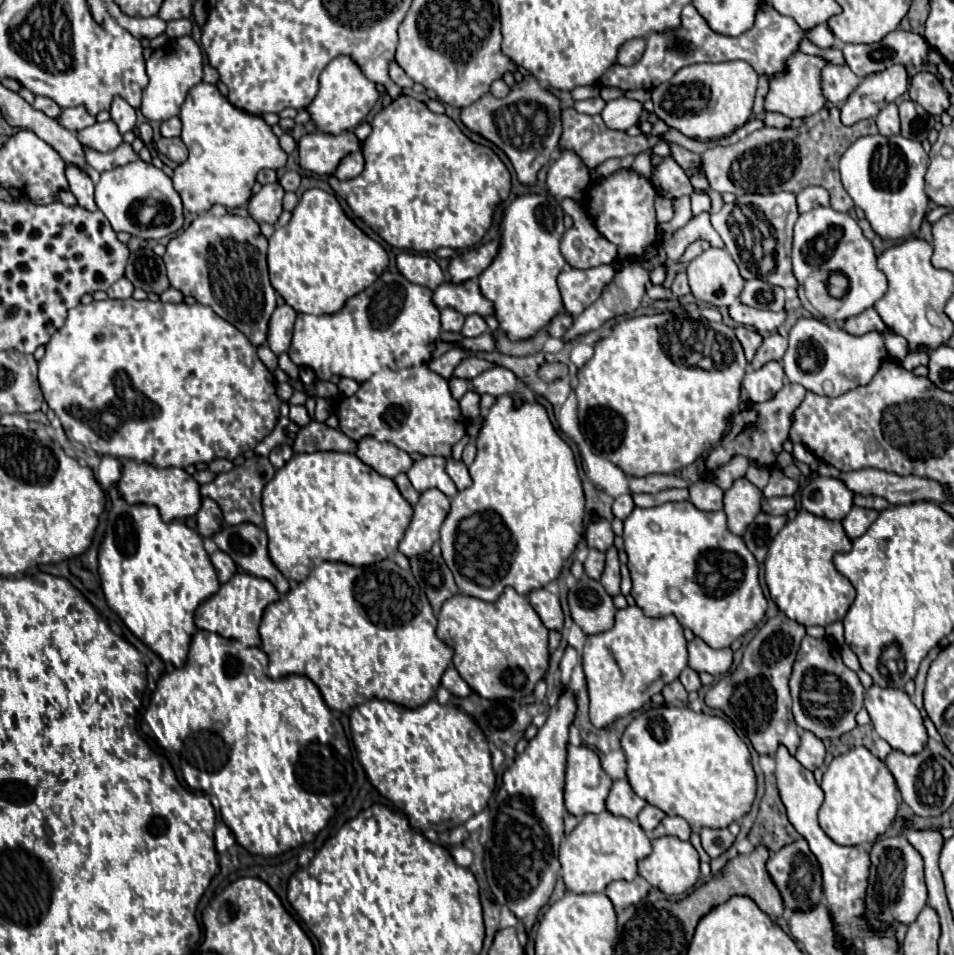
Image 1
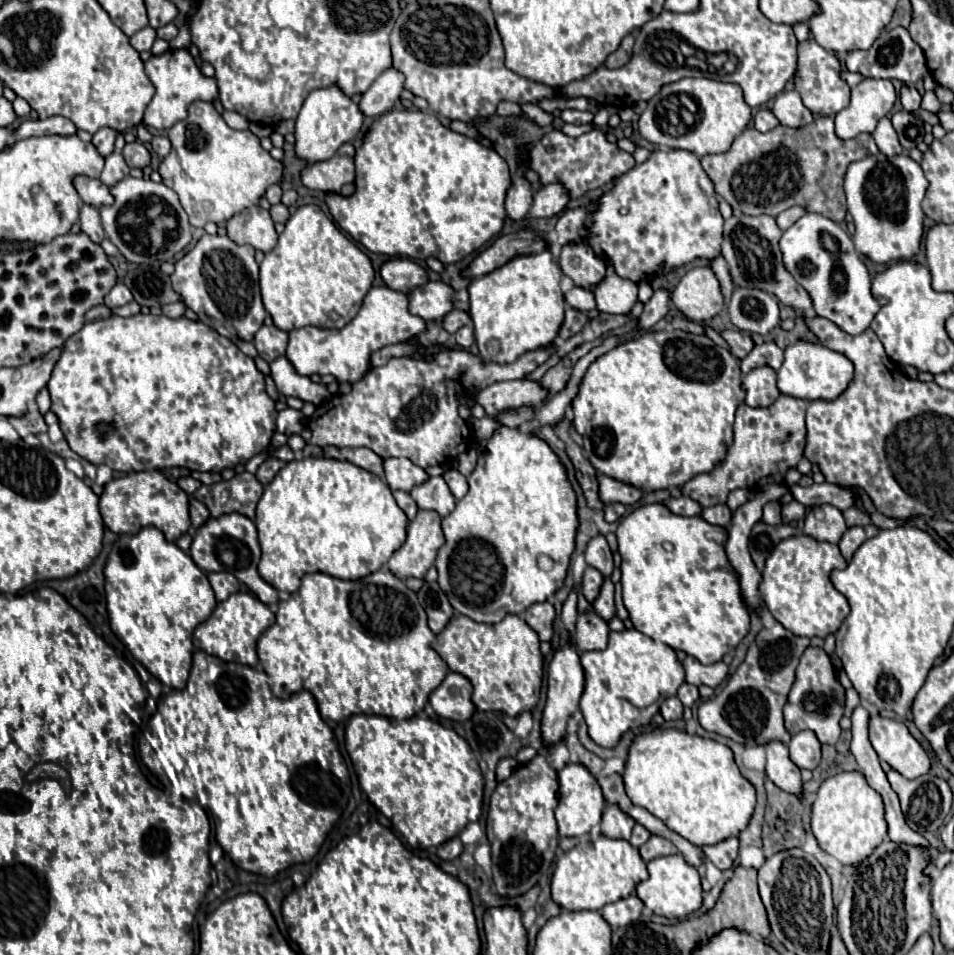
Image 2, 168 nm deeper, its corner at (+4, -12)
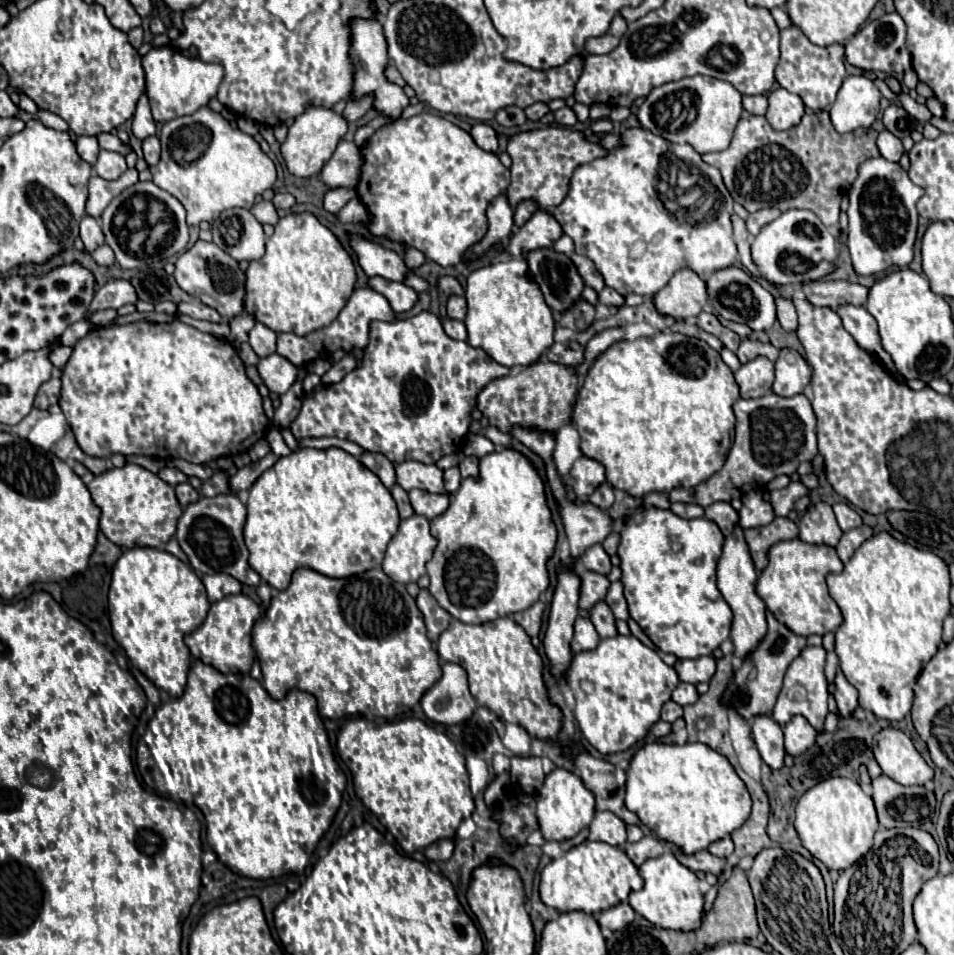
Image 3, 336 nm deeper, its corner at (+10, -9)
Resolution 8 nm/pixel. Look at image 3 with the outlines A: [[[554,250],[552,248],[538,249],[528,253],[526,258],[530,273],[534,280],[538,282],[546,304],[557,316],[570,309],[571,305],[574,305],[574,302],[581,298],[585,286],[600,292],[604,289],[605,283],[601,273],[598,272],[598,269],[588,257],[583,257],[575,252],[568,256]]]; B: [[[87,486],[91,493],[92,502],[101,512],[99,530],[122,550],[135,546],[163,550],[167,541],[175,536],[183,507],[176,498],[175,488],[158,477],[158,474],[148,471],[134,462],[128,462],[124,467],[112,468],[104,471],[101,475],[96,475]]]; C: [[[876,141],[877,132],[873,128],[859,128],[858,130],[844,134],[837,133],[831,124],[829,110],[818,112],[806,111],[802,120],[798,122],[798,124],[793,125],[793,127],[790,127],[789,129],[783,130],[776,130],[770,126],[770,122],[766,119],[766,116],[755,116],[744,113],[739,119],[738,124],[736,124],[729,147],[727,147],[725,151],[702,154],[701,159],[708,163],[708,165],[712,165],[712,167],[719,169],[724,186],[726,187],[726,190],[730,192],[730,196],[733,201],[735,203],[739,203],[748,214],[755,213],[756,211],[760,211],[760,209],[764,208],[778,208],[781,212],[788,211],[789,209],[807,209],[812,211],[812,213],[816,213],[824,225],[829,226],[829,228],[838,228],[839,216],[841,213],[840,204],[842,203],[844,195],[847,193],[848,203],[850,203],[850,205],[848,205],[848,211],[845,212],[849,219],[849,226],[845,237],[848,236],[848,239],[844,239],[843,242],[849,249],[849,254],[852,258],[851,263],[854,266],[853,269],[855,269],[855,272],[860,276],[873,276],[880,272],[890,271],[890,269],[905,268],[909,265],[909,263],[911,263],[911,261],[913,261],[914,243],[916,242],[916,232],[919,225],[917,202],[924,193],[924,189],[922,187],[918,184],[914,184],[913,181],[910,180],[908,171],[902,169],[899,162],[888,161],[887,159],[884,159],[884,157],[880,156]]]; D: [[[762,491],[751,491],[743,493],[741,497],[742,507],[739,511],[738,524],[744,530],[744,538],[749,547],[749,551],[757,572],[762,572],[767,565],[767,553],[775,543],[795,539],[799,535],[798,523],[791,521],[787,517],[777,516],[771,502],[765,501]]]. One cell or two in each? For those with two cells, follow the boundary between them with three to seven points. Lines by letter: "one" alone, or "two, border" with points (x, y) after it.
A: two, border (569, 256), (577, 271), (585, 285)
B: one
C: two, border (879, 156), (866, 158), (857, 167), (847, 192)
D: two, border (776, 515), (767, 524), (743, 529)

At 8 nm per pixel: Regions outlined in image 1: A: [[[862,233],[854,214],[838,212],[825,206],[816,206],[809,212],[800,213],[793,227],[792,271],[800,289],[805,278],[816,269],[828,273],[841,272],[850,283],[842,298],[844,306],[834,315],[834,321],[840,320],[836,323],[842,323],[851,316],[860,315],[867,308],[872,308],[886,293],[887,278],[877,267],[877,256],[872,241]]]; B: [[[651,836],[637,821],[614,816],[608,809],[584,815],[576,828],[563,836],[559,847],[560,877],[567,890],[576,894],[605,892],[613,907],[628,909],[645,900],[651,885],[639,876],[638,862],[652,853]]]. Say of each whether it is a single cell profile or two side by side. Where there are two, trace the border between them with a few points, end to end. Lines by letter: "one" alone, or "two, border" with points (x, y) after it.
A: one
B: two, border (638, 875), (631, 880), (614, 880), (604, 889), (605, 891)

